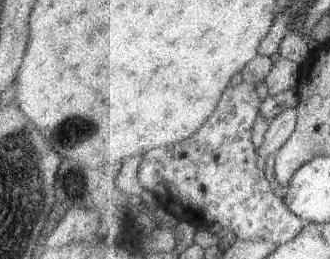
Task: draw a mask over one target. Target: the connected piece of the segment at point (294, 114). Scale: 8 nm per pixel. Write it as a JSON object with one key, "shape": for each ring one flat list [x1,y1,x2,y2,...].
{"shape":[[296,107,284,110,278,117,269,122,265,132,264,140,257,149,261,157,276,154,278,150,288,141,288,138,295,132,298,123,298,110]]}

